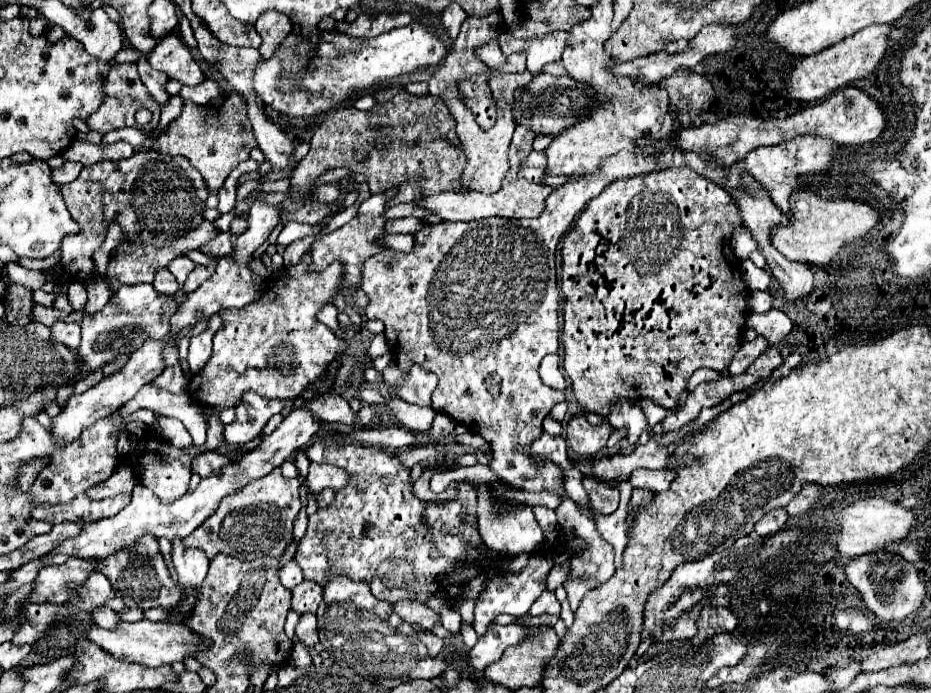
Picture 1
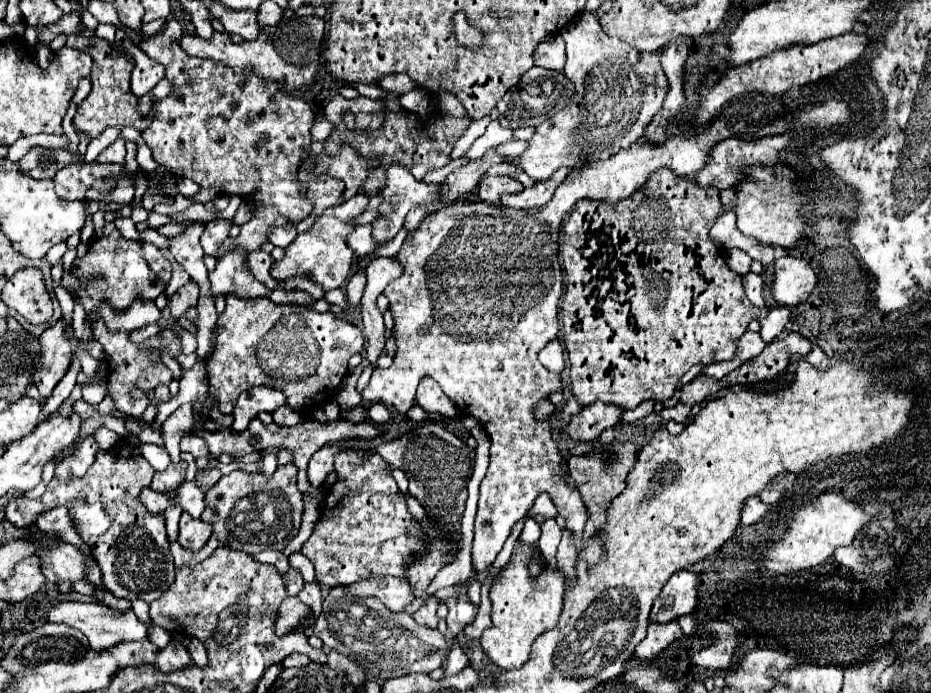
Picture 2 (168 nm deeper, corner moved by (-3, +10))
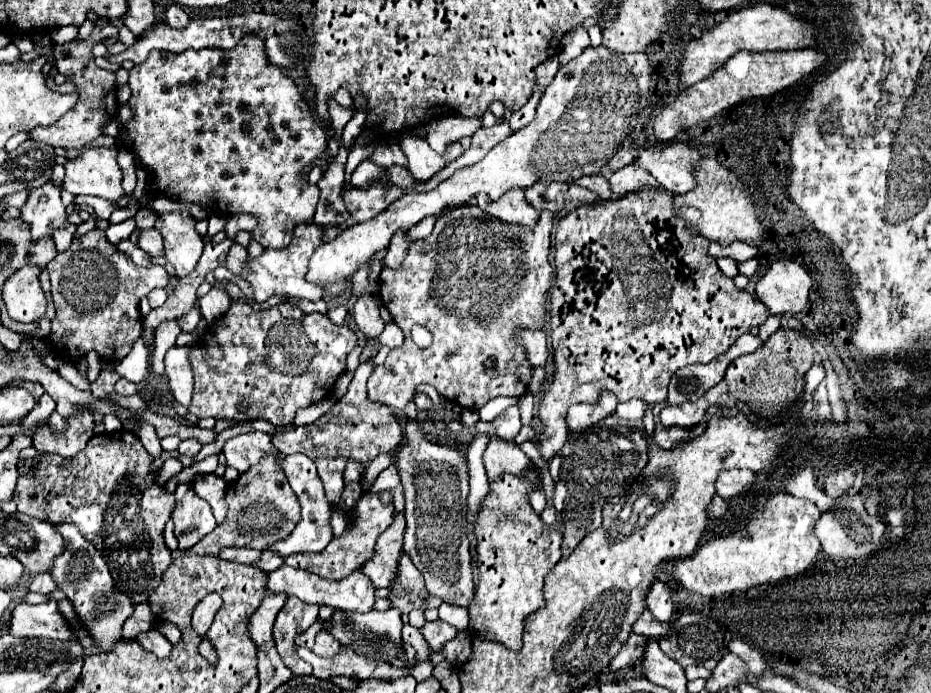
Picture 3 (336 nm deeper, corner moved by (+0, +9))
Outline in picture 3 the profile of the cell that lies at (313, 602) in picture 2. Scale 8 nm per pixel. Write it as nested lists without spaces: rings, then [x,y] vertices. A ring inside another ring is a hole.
[[[290,596],[286,600],[284,608],[280,610],[280,616],[276,618],[276,628],[274,628],[276,648],[278,648],[280,658],[292,670],[294,676],[312,674],[312,666],[306,664],[304,660],[300,660],[294,652],[296,650],[294,636],[296,636],[298,628],[306,630],[316,622],[318,608],[320,608],[318,604],[308,604],[308,602],[302,602],[300,598],[296,598],[296,596]]]

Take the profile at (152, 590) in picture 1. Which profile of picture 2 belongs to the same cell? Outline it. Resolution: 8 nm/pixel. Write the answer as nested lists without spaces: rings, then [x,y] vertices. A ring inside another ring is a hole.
[[[119,439],[109,451],[99,451],[91,471],[87,471],[83,479],[73,479],[71,483],[53,479],[39,499],[11,499],[5,507],[5,517],[15,527],[31,527],[43,511],[65,505],[71,511],[75,529],[101,565],[107,591],[121,599],[143,599],[151,603],[173,583],[175,565],[165,533],[165,513],[151,515],[147,507],[139,503],[139,495],[143,487],[151,485],[155,469],[143,459],[137,447],[127,445],[133,443],[129,443],[129,439]]]

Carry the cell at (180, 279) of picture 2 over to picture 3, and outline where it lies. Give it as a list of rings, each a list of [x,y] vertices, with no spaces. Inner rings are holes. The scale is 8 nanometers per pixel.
[[[156,288],[147,296],[151,309],[159,308],[167,300],[168,295],[163,288]]]

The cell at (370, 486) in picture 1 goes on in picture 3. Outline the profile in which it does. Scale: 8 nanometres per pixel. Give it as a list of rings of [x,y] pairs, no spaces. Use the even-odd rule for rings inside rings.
[[[366,492],[354,504],[354,522],[350,518],[350,524],[352,524],[350,528],[346,528],[340,536],[334,536],[322,552],[318,552],[318,554],[312,554],[312,552],[292,554],[286,558],[286,564],[314,572],[324,580],[342,580],[344,576],[350,576],[354,570],[360,570],[368,560],[374,558],[376,538],[390,526],[390,520],[394,520],[394,504],[384,504],[380,500],[380,494]]]

